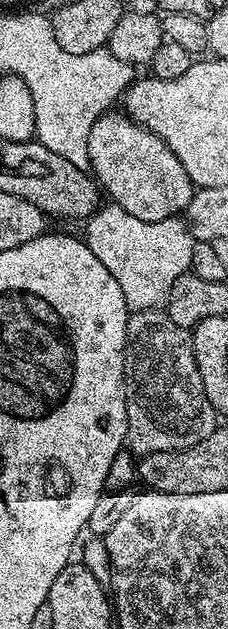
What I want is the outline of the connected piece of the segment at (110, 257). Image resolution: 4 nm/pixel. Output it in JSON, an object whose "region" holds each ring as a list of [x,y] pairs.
{"region":[[[114,204],[104,205],[86,219],[87,234],[85,241],[87,247],[109,268],[113,280],[125,295],[125,304],[128,311],[157,310],[167,305],[169,288],[177,276],[188,273],[193,260],[195,239],[187,231],[186,221],[182,217],[158,220],[150,223],[137,220]]]}

